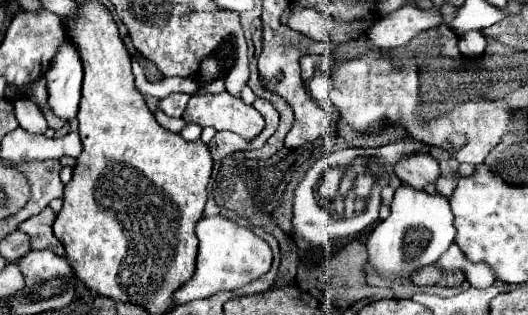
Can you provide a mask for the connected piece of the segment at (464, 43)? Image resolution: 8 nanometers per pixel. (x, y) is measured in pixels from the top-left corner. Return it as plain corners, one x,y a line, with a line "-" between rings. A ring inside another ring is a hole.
470,31
464,33
459,39
459,50
464,57
476,57
484,54
484,49
488,45
488,39
484,37
482,31

